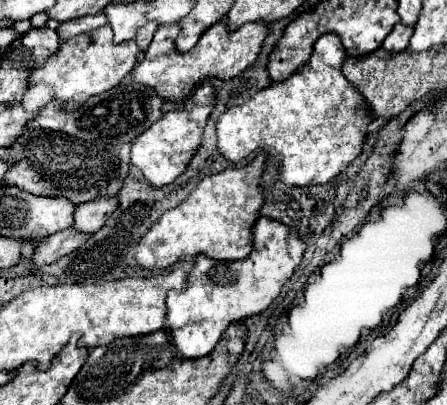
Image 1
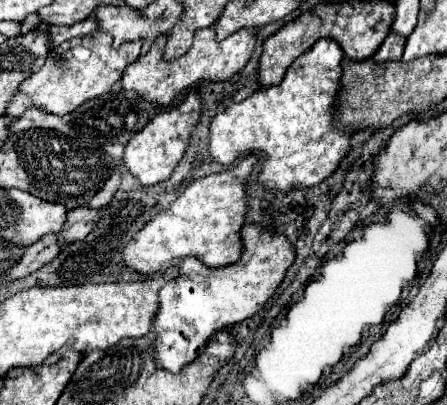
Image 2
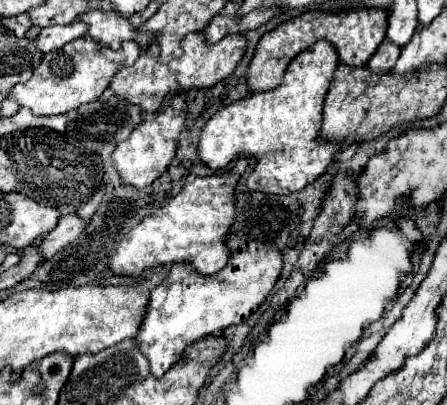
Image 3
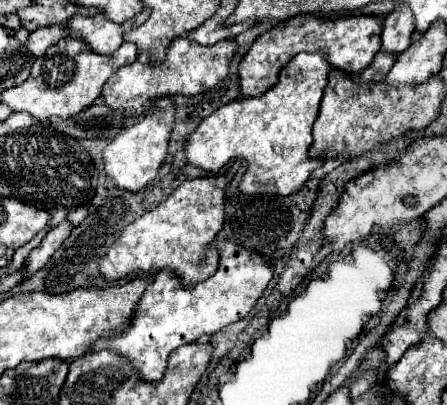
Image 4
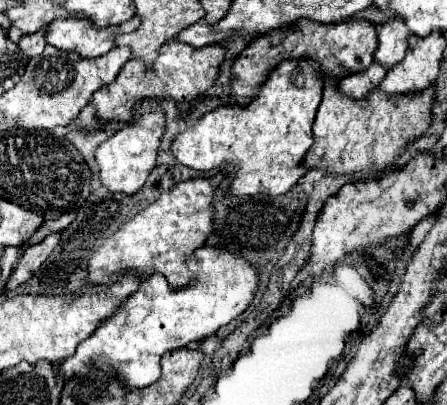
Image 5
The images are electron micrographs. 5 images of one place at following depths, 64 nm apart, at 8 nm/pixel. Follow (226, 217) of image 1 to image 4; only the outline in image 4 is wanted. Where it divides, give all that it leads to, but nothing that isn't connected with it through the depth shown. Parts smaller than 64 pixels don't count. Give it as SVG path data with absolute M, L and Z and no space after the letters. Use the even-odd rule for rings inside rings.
M208 176L184 180L164 202L156 208L144 212L136 218L120 238L98 258L98 270L106 280L120 280L126 276L152 274L158 270L172 270L184 284L196 284L214 274L218 264L218 252L210 248L216 232L222 228L224 220L224 186L228 184L226 176ZM206 258L204 274L198 268L198 260Z

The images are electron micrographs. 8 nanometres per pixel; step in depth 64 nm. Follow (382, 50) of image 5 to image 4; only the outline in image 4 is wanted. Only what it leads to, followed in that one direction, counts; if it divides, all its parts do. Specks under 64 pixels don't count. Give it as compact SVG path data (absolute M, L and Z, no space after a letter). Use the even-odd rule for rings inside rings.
M396 4L394 12L384 18L382 50L390 52L394 56L400 56L410 46L412 32L414 32L412 12L408 8L404 8L402 4Z

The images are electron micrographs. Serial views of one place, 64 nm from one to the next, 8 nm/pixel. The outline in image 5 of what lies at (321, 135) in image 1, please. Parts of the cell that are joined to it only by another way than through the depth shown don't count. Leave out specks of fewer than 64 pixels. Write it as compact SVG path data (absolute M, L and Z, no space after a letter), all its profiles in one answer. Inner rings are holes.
M286 60L280 62L276 70L272 70L272 76L262 84L258 96L248 106L220 106L202 118L196 120L196 124L184 132L180 132L172 146L170 154L184 166L194 170L212 170L218 168L230 160L234 160L240 168L230 184L230 194L234 196L254 196L254 194L266 194L266 196L278 196L286 194L300 176L304 176L304 170L300 168L300 162L308 148L312 146L312 120L316 116L316 110L322 102L322 80L320 80L320 68L312 64L312 60Z

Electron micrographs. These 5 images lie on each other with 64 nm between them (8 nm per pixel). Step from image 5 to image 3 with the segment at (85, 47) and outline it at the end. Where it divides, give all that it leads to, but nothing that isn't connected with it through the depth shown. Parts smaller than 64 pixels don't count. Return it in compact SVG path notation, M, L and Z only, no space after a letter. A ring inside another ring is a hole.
M92 10L92 12L86 12L84 16L80 16L78 20L88 26L88 36L102 48L118 50L120 44L126 40L134 40L144 46L148 46L148 42L150 42L146 36L140 36L136 32L138 26L144 22L142 14L122 18L114 10L108 10L108 12Z

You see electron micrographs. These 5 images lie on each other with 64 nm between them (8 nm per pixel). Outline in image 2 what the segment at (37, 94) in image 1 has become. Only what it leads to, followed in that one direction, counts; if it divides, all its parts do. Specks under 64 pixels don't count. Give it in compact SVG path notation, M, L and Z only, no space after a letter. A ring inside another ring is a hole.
M18 92L18 94L14 94L14 98L10 100L10 104L8 104L8 108L6 108L6 116L20 116L26 108L30 108L32 106L32 102L28 100L28 96L26 94L22 94L22 92Z

